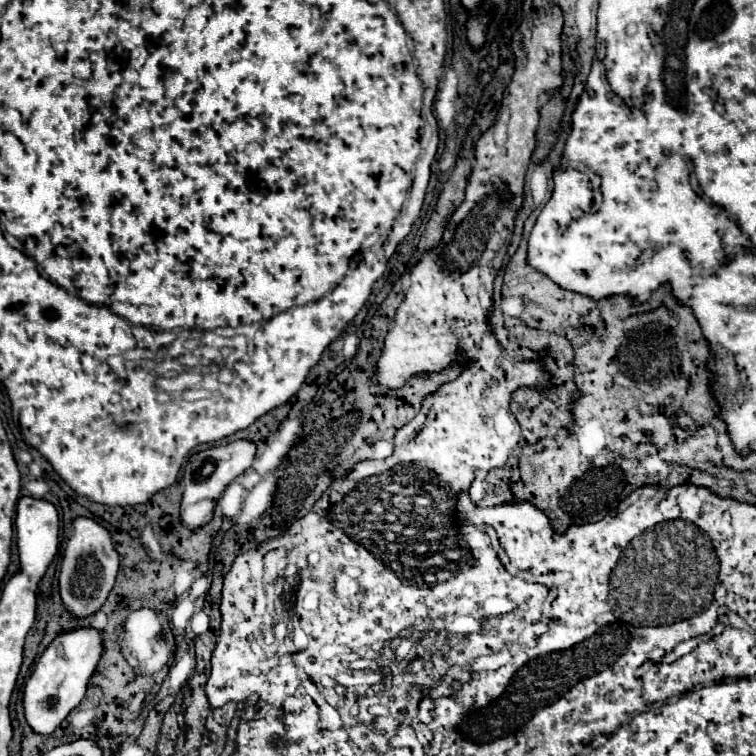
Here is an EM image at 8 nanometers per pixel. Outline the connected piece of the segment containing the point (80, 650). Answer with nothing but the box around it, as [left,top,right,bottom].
[23,626,103,734]

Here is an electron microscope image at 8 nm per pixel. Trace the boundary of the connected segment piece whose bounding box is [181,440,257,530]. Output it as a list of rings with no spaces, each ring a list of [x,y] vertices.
[[[235,440],[225,446],[215,446],[193,454],[185,466],[183,476],[183,500],[181,500],[181,524],[189,530],[205,526],[213,518],[213,508],[217,498],[223,494],[227,484],[243,474],[255,458],[255,442],[251,440]]]

